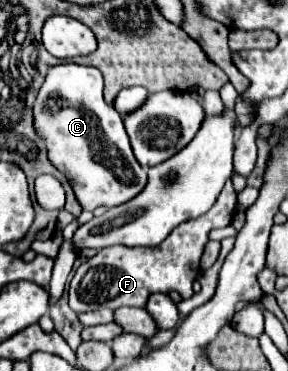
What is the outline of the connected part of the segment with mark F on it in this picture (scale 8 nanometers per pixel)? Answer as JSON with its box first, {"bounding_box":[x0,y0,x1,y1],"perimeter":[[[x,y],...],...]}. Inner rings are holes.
{"bounding_box":[69,179,235,311],"perimeter":[[[231,179],[225,183],[221,195],[217,197],[215,205],[201,217],[191,219],[175,227],[163,243],[157,247],[125,247],[125,245],[111,245],[91,259],[87,259],[77,271],[69,285],[69,307],[73,311],[95,311],[101,307],[119,309],[119,307],[144,308],[149,296],[156,292],[169,293],[177,291],[183,299],[193,295],[193,281],[199,273],[199,257],[203,253],[207,233],[211,229],[227,227],[235,213],[235,191]]]}

